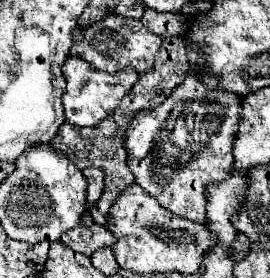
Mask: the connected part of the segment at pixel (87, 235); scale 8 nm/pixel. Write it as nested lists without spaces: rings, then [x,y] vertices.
[[[98,224],[92,226],[76,226],[72,230],[68,230],[60,242],[64,246],[70,246],[72,250],[84,254],[84,256],[92,256],[96,250],[100,248],[112,248],[112,242],[116,242],[116,238],[112,238],[110,230]]]

